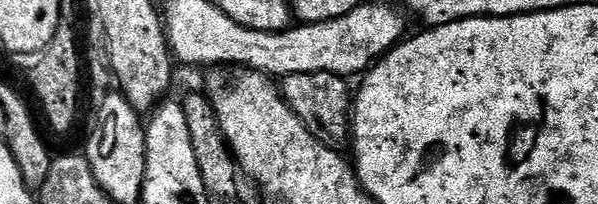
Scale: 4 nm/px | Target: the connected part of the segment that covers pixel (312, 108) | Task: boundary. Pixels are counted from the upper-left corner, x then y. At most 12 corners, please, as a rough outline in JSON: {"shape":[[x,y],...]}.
{"shape":[[332,72],[281,80],[308,131],[343,152],[352,131],[349,82]]}

